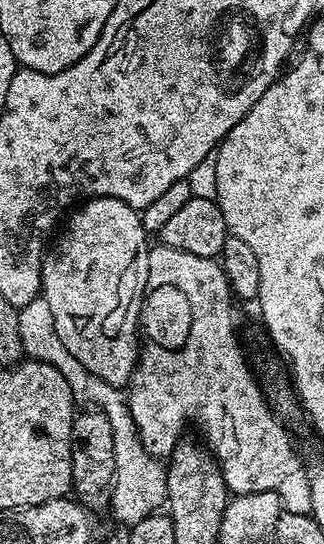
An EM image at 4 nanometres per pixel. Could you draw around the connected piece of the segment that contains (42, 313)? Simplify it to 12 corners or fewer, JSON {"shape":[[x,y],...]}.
{"shape":[[43,298],[19,310],[30,360],[53,366],[115,434],[111,513],[124,526],[166,507],[166,469],[141,445],[126,397],[55,334]]}

